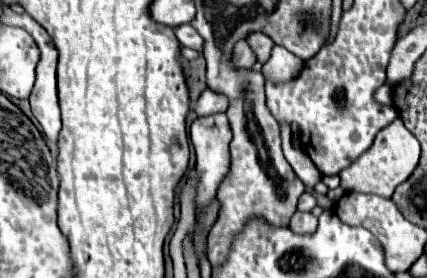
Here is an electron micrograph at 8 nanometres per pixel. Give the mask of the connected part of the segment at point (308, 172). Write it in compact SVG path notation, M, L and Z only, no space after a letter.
M281 124L281 126L283 126L283 152L287 162L291 164L291 168L295 170L295 174L301 178L301 182L307 188L315 188L315 184L321 182L321 172L317 170L317 166L309 160L305 152L291 148L291 130L287 124Z

